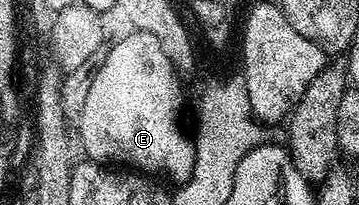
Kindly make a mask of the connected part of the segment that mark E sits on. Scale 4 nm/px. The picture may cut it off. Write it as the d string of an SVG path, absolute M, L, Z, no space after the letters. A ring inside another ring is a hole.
M130 31L110 50L105 50L106 58L102 66L94 73L90 86L86 89L86 98L82 101L82 114L78 117L78 133L82 136L82 149L91 162L127 161L127 166L147 174L162 172L177 183L184 183L194 169L193 140L170 141L170 105L178 101L179 74L174 65L164 55L163 48L152 35L139 31Z

